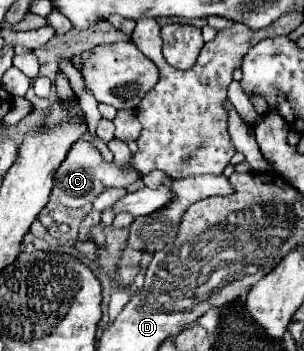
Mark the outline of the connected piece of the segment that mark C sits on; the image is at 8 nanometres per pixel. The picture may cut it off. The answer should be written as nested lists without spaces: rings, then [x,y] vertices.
[[[77,140],[67,158],[63,160],[61,168],[55,172],[55,184],[51,190],[51,200],[67,206],[67,208],[81,208],[89,202],[93,202],[97,198],[97,194],[101,194],[105,188],[127,188],[129,184],[133,184],[139,178],[139,174],[135,170],[119,170],[115,162],[105,162],[103,156],[99,154],[99,150],[91,148],[91,144],[87,140]]]

